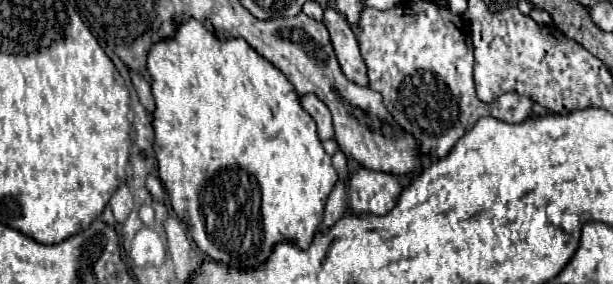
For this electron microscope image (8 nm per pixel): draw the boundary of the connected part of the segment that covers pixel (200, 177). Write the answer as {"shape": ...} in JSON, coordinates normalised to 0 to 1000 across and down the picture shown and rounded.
{"shape":[[[308,63],[292,85],[282,127],[253,148],[240,183],[240,254],[246,268],[246,324],[253,352],[253,387],[246,401],[246,437],[253,465],[253,549],[259,549],[259,627],[269,648],[269,669],[276,683],[279,725],[295,782],[305,789],[312,838],[318,859],[347,915],[364,915],[367,930],[390,937],[390,944],[413,944],[416,930],[426,930],[442,894],[442,873],[455,845],[475,845],[485,873],[504,873],[514,817],[520,810],[520,789],[527,775],[527,739],[533,690],[540,683],[550,606],[540,585],[540,549],[527,528],[524,493],[517,486],[517,451],[511,415],[494,387],[491,338],[481,324],[478,296],[462,268],[458,246],[452,246],[439,211],[432,211],[426,190],[419,190],[396,134],[354,134],[344,120],[325,70]]]}

